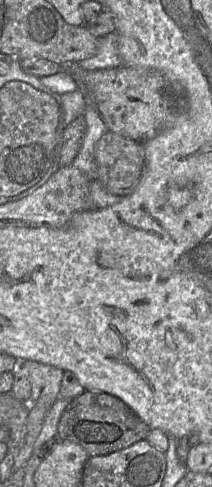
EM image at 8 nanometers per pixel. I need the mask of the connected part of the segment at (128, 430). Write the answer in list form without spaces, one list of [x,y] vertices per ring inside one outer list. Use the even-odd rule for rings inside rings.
[[[83,392],[70,401],[58,423],[57,437],[82,446],[89,457],[109,455],[147,438],[150,427],[120,398],[105,392]]]

